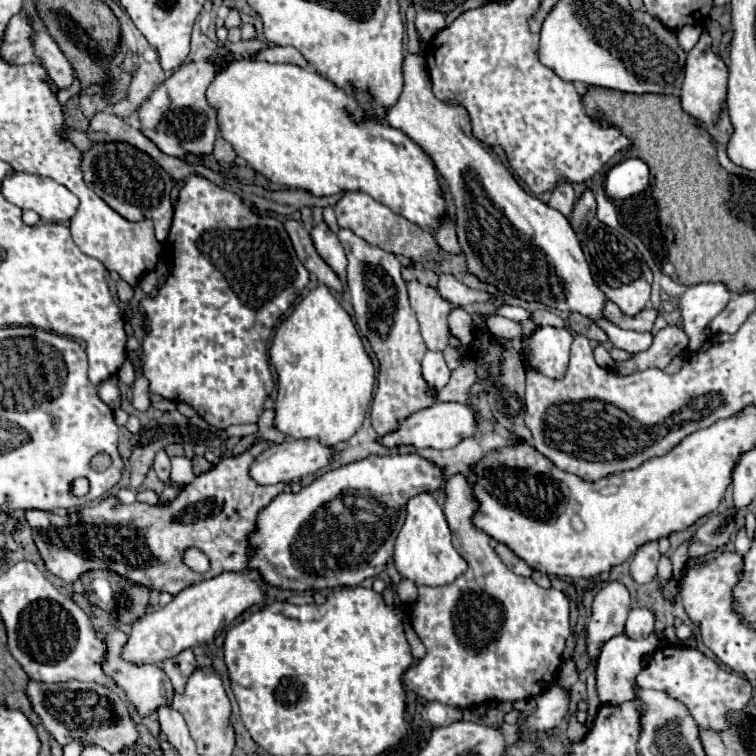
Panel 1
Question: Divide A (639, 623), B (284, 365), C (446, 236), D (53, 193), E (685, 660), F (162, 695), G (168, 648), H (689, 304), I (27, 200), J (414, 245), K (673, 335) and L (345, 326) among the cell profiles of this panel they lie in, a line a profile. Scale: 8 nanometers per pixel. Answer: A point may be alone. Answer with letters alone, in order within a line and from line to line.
A
B L
C
D I
E
F
G
H
J
K

